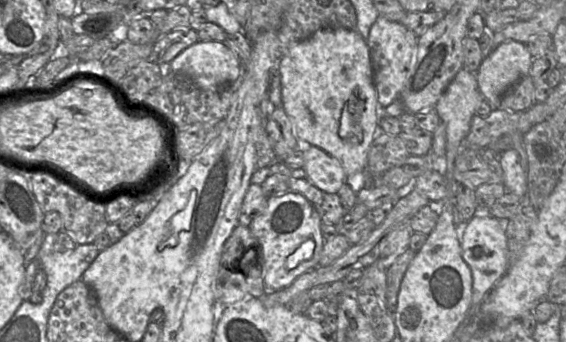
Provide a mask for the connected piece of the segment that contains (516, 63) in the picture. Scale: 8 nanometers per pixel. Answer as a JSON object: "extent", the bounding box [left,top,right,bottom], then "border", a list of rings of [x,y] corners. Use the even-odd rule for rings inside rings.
{"extent":[479,41,533,110],"border":[[[508,41],[486,56],[479,67],[479,90],[491,110],[499,109],[504,94],[522,77],[530,74],[533,59],[527,45]]]}

